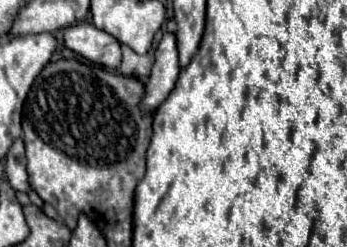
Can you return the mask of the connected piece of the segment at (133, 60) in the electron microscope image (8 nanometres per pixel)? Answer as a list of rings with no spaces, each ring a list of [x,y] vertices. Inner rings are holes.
[[[123,45],[123,63],[121,63],[119,71],[123,75],[141,77],[143,79],[143,77],[149,77],[153,61],[155,61],[155,49],[151,49],[145,55],[137,55],[133,49],[129,49],[127,45]]]

